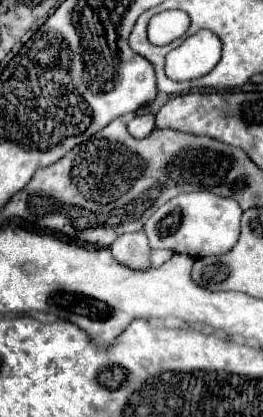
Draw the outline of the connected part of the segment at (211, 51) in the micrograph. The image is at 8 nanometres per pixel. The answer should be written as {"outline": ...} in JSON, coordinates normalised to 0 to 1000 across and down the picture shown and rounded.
{"outline":[[[760,72],[631,134],[631,177],[700,197],[791,177],[837,144],[837,91],[798,72]]]}

